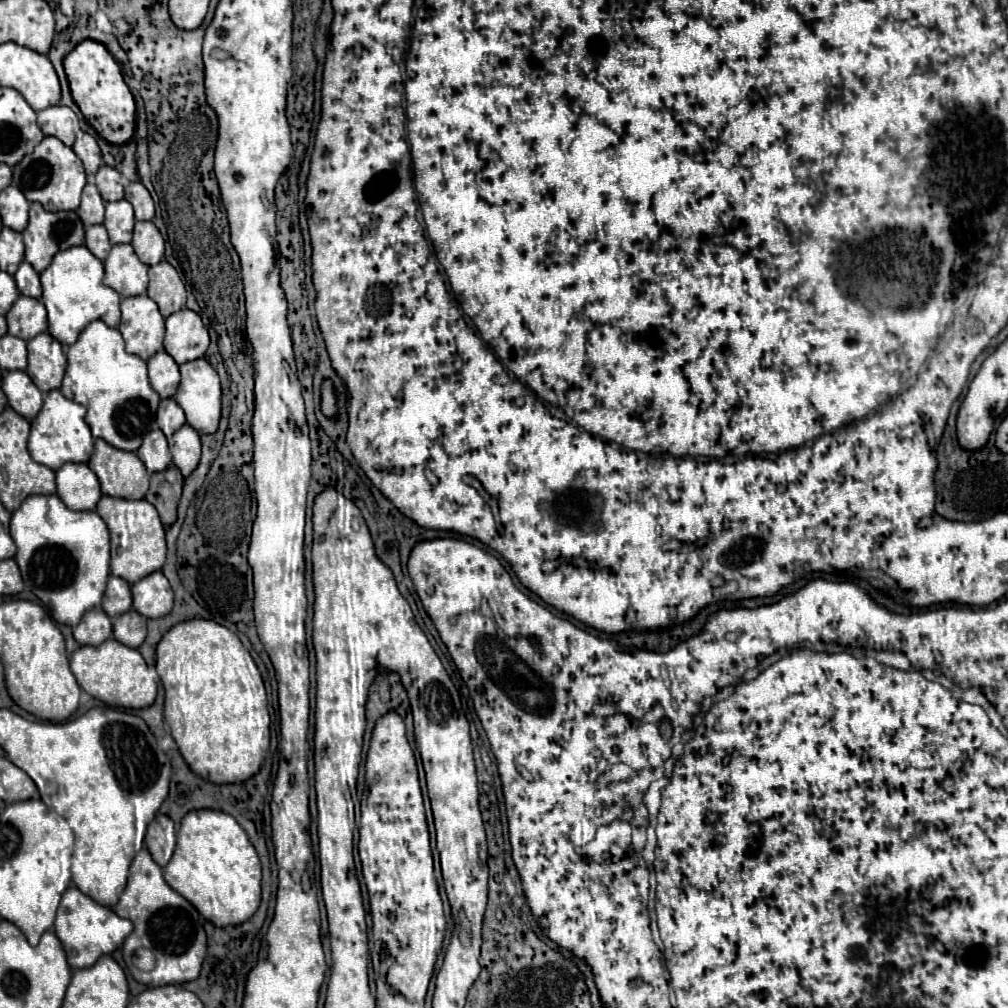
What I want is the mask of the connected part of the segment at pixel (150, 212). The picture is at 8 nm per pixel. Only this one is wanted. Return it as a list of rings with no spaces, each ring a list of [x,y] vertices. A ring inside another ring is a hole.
[[[131,182],[125,188],[125,200],[133,206],[135,220],[153,220],[155,206],[153,206],[149,190],[141,182]]]

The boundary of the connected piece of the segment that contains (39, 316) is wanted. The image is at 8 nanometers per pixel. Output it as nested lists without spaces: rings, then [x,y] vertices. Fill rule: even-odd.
[[[21,296],[7,312],[9,334],[31,340],[33,336],[47,332],[47,310],[45,306],[29,296]]]

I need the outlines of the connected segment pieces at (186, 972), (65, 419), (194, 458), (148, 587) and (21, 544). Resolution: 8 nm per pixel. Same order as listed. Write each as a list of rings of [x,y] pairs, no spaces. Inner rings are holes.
[[[145,848],[135,856],[131,864],[127,888],[121,894],[115,912],[131,920],[135,926],[123,944],[123,960],[137,982],[147,986],[165,986],[191,982],[199,976],[207,952],[207,938],[203,930],[205,920],[191,902],[187,902],[165,882],[163,870],[153,862]],[[137,948],[149,948],[155,954],[155,968],[151,972],[143,972],[133,966],[131,956]]]
[[[59,390],[47,392],[39,414],[31,422],[31,434],[27,442],[31,458],[35,458],[35,462],[51,470],[57,470],[67,462],[87,462],[93,452],[93,436],[83,418],[85,418],[83,406],[63,398]]]
[[[185,424],[171,436],[171,456],[183,478],[187,478],[197,468],[201,458],[201,442],[199,434],[191,426]]]
[[[161,572],[149,574],[131,586],[133,608],[145,618],[161,618],[173,606],[173,590]]]
[[[57,494],[27,496],[11,516],[11,536],[17,544],[15,562],[23,574],[25,586],[43,602],[55,622],[77,626],[79,618],[87,610],[101,606],[109,578],[109,532],[97,512],[73,512],[61,502]]]

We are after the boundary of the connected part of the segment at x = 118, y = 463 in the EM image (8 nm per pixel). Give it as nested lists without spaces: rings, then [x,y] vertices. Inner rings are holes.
[[[101,438],[95,440],[95,452],[87,466],[97,474],[101,492],[125,500],[141,500],[149,488],[149,472],[135,452],[115,450]]]

